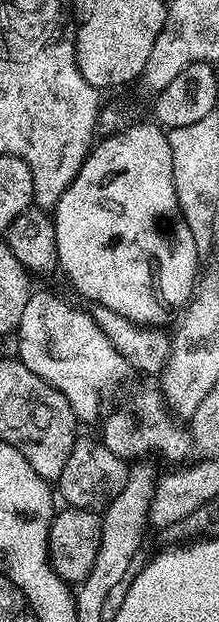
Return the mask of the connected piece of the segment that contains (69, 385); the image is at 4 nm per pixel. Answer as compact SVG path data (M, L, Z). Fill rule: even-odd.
M31 292L28 307L20 315L16 330L18 350L16 356L32 372L56 387L68 399L75 417L86 423L89 417L97 418L102 392L118 385L132 373L130 364L116 351L112 339L100 331L93 316L74 305L69 305L54 293Z

